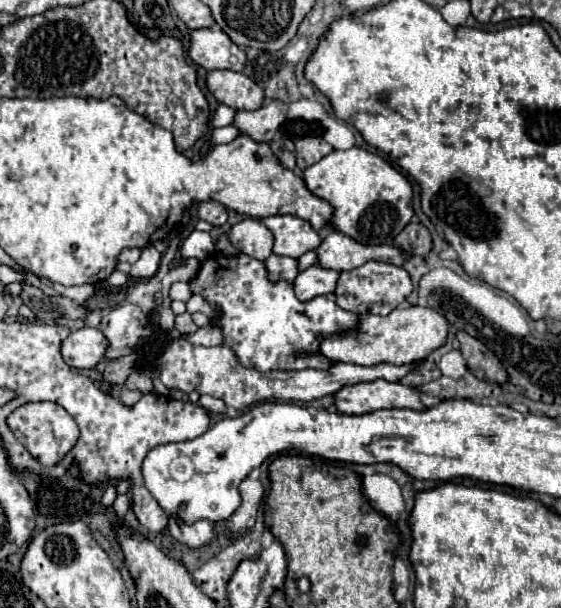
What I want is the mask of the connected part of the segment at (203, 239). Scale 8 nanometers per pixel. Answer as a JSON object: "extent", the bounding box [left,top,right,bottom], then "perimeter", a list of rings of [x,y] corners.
{"extent":[182,231,214,261],"perimeter":[[[192,231],[182,245],[182,255],[196,255],[198,261],[208,259],[212,253],[214,253],[214,243],[210,239],[210,233],[204,231]]]}

